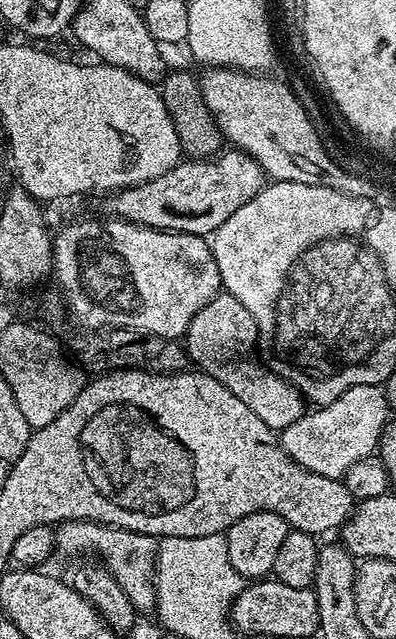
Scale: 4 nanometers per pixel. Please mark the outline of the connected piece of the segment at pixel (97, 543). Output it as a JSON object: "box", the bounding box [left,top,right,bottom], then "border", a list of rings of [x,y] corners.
{"box":[54,519,156,614],"border":[[[67,519],[57,526],[54,533],[55,546],[66,553],[99,553],[103,557],[105,568],[116,579],[118,586],[128,595],[131,604],[139,614],[146,613],[156,605],[156,581],[152,576],[152,566],[156,561],[156,541],[146,533],[129,533],[127,529],[116,529],[108,525],[100,525],[97,521]]]}

